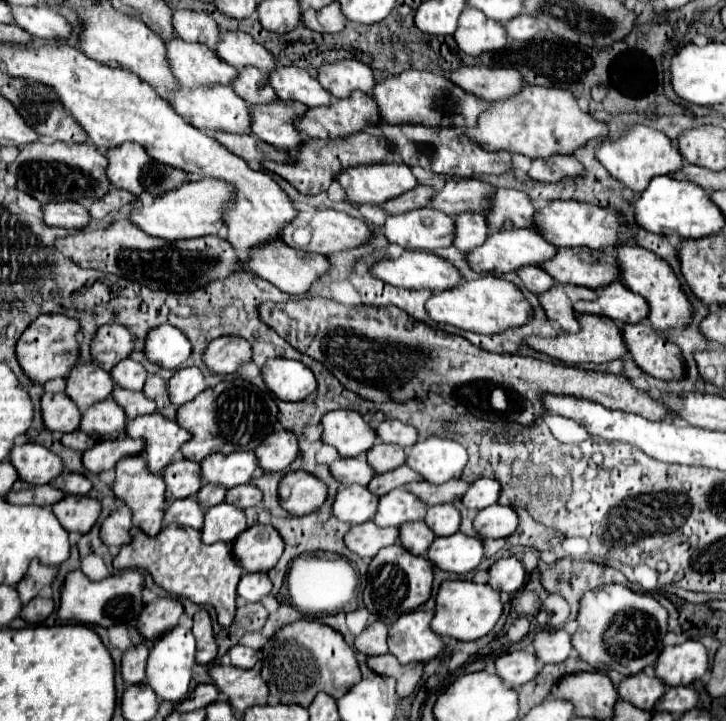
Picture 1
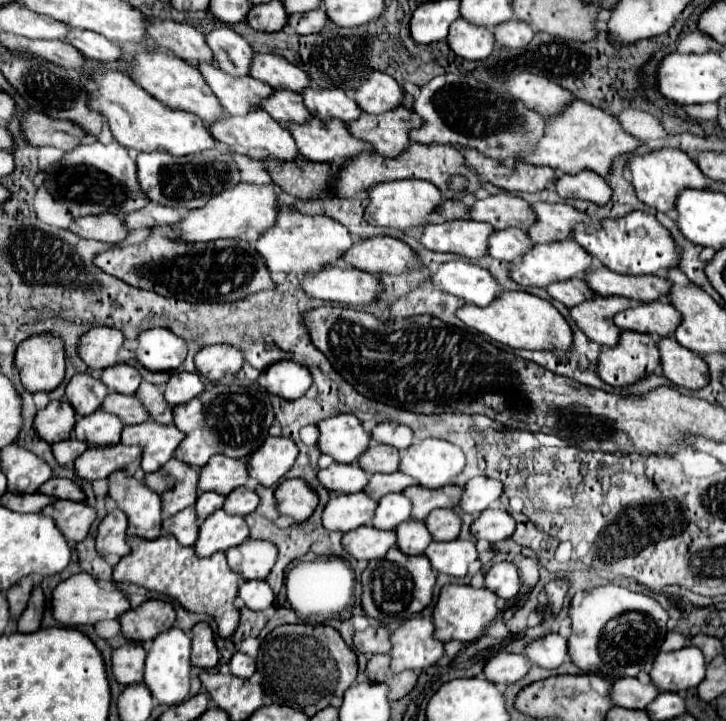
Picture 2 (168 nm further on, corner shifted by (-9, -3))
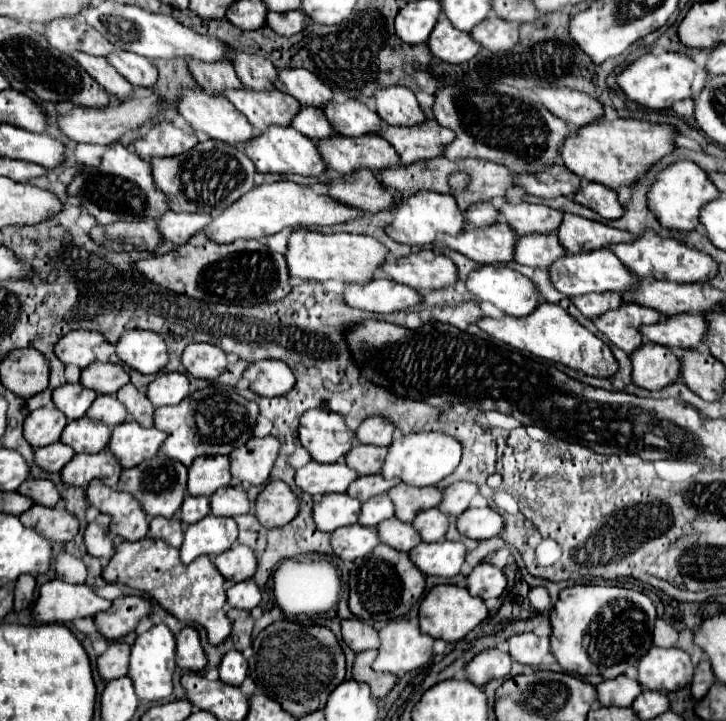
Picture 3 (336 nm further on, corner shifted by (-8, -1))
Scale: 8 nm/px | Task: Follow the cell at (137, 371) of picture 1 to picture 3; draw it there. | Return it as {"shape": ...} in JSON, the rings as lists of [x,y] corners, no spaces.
{"shape":[[[93,362],[81,372],[81,384],[97,394],[117,394],[117,390],[129,384],[129,374],[121,364]]]}

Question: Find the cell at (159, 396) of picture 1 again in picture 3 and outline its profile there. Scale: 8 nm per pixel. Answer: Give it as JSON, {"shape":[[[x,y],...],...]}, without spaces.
{"shape":[[[125,384],[119,392],[117,392],[117,398],[127,406],[131,418],[135,422],[139,422],[141,426],[145,428],[151,428],[153,426],[153,414],[155,414],[155,408],[151,406],[149,398],[145,392],[137,390],[133,384]]]}

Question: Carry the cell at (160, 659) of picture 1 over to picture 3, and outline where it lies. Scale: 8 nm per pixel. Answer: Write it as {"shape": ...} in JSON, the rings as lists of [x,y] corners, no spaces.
{"shape":[[[157,624],[153,628],[149,628],[147,632],[139,634],[133,648],[131,648],[131,664],[129,664],[129,678],[133,680],[135,692],[139,696],[139,700],[163,700],[169,698],[173,692],[173,672],[177,668],[175,664],[175,634],[165,626],[165,624]]]}

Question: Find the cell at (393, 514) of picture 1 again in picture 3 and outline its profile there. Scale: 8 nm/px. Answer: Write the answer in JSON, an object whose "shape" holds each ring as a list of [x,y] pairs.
{"shape":[[[379,494],[369,498],[363,508],[361,508],[361,516],[359,516],[359,524],[363,526],[377,526],[387,518],[395,516],[395,506],[389,498],[389,494]]]}

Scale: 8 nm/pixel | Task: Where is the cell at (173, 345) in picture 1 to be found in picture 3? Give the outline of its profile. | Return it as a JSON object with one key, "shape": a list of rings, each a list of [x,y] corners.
{"shape":[[[129,330],[117,342],[119,358],[141,374],[159,374],[169,362],[169,350],[161,334],[151,330]]]}

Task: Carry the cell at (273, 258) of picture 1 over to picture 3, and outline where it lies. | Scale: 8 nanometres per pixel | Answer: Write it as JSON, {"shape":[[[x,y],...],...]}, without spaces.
{"shape":[[[373,278],[365,282],[365,286],[345,284],[343,298],[345,304],[349,304],[351,308],[361,308],[379,314],[407,310],[421,302],[421,296],[413,288],[387,278]]]}

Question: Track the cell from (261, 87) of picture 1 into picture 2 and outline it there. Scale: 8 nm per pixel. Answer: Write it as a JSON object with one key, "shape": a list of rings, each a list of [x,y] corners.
{"shape":[[[276,90],[268,100],[264,100],[262,108],[282,126],[288,124],[306,124],[312,114],[304,106],[304,100],[300,94],[290,90]]]}

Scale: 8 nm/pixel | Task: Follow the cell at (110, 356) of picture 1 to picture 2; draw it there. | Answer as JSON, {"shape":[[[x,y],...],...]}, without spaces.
{"shape":[[[98,326],[82,334],[78,342],[78,356],[92,370],[104,370],[116,364],[118,348],[122,346],[124,336],[116,328]]]}

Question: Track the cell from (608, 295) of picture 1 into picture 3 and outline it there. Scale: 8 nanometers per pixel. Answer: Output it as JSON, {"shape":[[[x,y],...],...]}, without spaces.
{"shape":[[[673,314],[661,318],[657,324],[641,326],[641,334],[645,340],[667,348],[697,348],[705,328],[701,314]]]}

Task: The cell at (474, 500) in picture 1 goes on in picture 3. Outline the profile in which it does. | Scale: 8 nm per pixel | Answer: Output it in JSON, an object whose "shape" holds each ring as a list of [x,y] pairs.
{"shape":[[[455,482],[449,488],[445,488],[445,496],[443,496],[439,510],[445,514],[459,516],[469,508],[469,504],[477,492],[479,492],[479,488],[473,482]]]}

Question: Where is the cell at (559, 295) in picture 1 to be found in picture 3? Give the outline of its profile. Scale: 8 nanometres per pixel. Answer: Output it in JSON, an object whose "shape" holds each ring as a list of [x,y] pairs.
{"shape":[[[621,304],[615,310],[607,310],[597,316],[593,324],[601,334],[605,334],[617,348],[631,354],[631,350],[639,348],[643,338],[639,334],[639,326],[655,324],[661,318],[659,312],[651,308],[643,308],[639,304]]]}

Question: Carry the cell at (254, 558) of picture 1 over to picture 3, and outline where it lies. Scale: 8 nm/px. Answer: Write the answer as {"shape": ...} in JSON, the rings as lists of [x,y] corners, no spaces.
{"shape":[[[235,544],[215,558],[215,566],[217,570],[221,570],[227,586],[231,586],[253,578],[253,574],[257,572],[257,556],[253,554],[253,550],[249,550],[249,546]]]}

